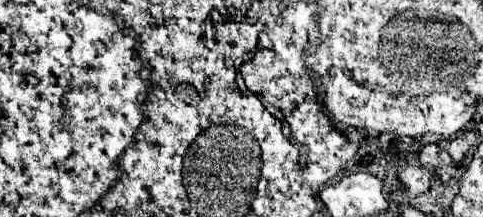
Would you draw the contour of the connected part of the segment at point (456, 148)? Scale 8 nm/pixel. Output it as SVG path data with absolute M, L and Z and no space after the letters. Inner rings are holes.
M451 138L451 140L441 140L439 142L439 146L441 148L445 148L457 162L463 158L463 154L467 152L467 142L465 140L461 140L461 138Z

